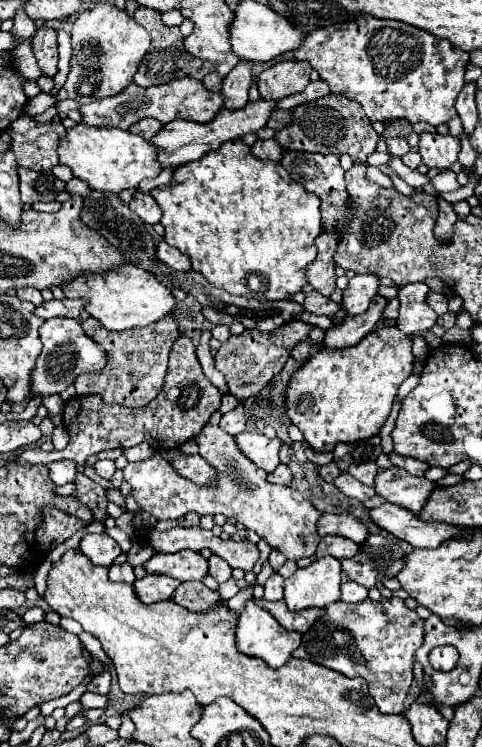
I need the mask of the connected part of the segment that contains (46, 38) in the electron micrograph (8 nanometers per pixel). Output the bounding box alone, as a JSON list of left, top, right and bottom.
[31,28,57,76]

